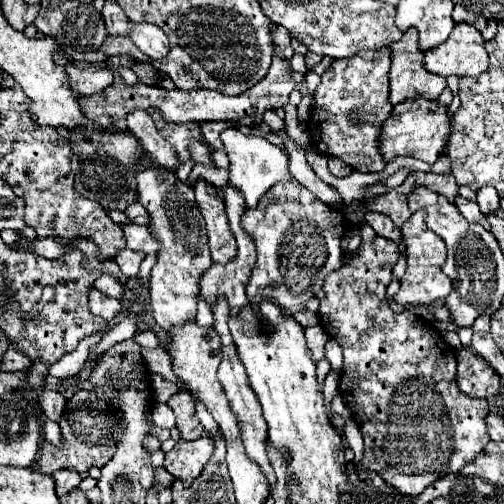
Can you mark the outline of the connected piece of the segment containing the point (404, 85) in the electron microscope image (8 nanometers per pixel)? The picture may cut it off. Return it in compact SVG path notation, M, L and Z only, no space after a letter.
M410 28L398 42L390 44L390 102L398 104L406 98L426 96L436 100L446 88L446 78L430 74L424 68L424 52L418 46L418 30Z

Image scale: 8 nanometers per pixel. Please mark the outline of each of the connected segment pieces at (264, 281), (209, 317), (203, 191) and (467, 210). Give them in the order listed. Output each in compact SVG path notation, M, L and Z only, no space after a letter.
M296 178L288 182L278 182L274 184L266 196L258 202L256 208L246 208L242 216L242 228L254 238L256 244L256 264L252 268L246 294L248 300L274 300L276 304L282 304L286 312L294 314L302 308L306 308L306 302L316 296L316 292L322 288L324 278L338 270L342 266L342 238L344 238L344 214L336 210L334 206L324 204L322 200L316 198L308 188L304 188Z
M198 294L196 323L200 326L213 327L213 314L202 294Z
M198 178L194 192L196 192L198 208L200 208L204 222L206 222L212 260L222 264L222 262L234 258L236 240L234 240L232 230L228 226L228 218L224 212L224 200L218 194L210 194L212 188L216 188L216 186L204 178Z
M458 196L456 198L456 208L470 222L484 222L484 216L482 216L482 212L480 212L476 202L470 202L470 200L464 200L462 196Z

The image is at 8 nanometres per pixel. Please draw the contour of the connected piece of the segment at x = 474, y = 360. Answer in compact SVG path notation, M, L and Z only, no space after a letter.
M460 348L456 352L458 358L458 374L456 382L462 392L466 392L472 398L490 398L496 396L500 390L500 376L468 348Z

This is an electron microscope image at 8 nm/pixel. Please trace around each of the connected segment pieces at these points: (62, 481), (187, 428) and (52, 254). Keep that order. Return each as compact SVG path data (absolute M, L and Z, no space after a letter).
M58 470L52 476L56 480L56 494L58 496L64 496L66 492L70 492L70 488L76 488L82 482L80 474L74 470Z
M180 390L178 394L174 394L168 400L168 406L176 414L176 426L178 426L182 438L186 438L186 440L198 440L200 436L204 436L204 428L202 428L198 416L196 416L194 398L186 390Z
M36 238L26 246L26 250L40 254L40 256L46 256L46 258L58 258L68 252L68 246L58 246L54 242L54 238Z

